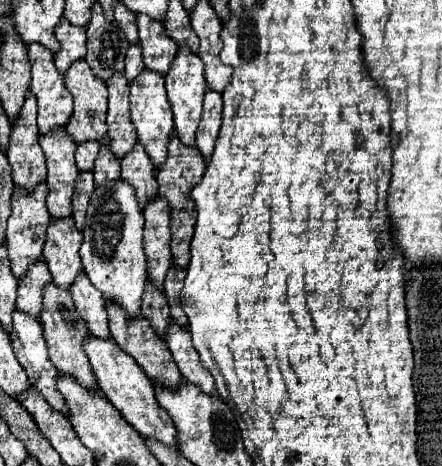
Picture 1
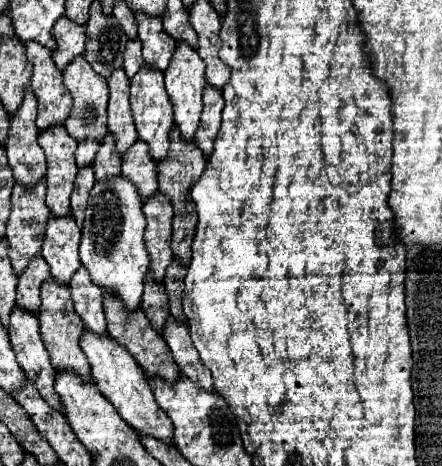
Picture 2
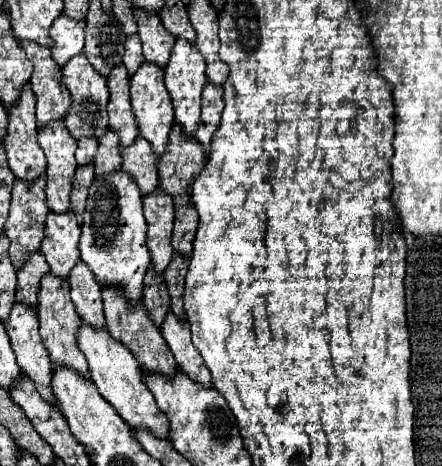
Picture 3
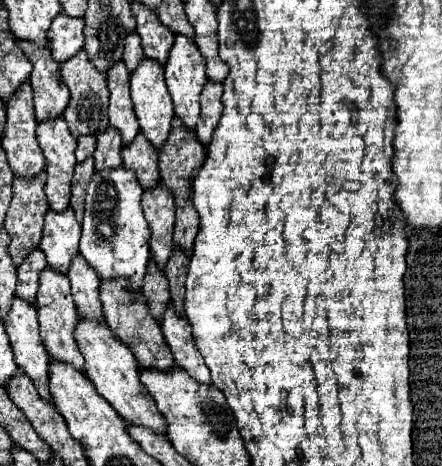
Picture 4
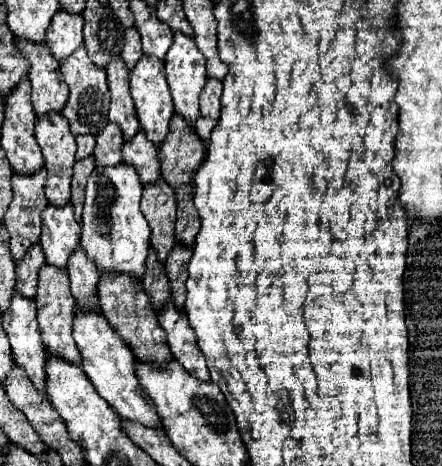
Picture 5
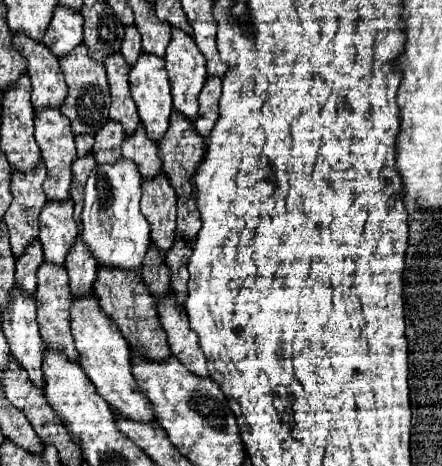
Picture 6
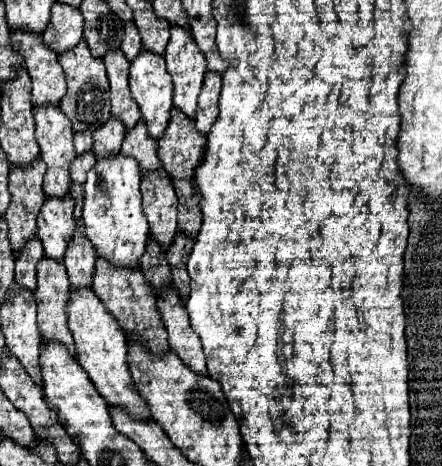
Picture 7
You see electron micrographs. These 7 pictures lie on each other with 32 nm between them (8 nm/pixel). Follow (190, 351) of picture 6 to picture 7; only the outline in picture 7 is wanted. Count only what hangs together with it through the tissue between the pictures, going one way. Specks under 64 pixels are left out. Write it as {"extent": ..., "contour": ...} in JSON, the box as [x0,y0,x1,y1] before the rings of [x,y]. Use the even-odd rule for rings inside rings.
{"extent":[158,288,208,374],"contour":[[[168,288],[158,294],[158,310],[164,322],[164,328],[168,330],[168,344],[170,350],[196,374],[208,374],[206,372],[206,358],[202,352],[202,344],[198,334],[190,328],[190,320],[186,314],[184,304],[178,298],[178,292],[174,288]]]}

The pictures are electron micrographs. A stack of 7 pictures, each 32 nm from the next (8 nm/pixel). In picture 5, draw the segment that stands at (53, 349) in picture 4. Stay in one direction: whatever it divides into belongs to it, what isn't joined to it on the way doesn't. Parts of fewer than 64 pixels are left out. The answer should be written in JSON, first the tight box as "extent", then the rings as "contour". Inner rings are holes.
{"extent":[34,266,82,366],"contour":[[[44,266],[38,274],[38,292],[34,298],[36,306],[38,306],[38,324],[40,324],[40,334],[42,334],[42,342],[46,346],[46,350],[52,356],[58,356],[66,362],[72,362],[76,366],[82,364],[82,356],[74,344],[72,338],[72,326],[74,326],[74,298],[70,294],[70,282],[68,282],[68,274],[62,272],[60,268],[54,266]]]}

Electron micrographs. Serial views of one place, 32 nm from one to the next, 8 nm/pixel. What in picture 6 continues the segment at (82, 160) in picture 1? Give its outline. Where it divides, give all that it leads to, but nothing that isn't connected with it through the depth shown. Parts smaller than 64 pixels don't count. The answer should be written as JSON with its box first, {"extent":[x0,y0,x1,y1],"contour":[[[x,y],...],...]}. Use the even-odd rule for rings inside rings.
{"extent":[76,134,94,158],"contour":[[[80,134],[76,136],[76,150],[78,150],[78,158],[84,158],[92,152],[94,146],[94,136],[92,134]]]}

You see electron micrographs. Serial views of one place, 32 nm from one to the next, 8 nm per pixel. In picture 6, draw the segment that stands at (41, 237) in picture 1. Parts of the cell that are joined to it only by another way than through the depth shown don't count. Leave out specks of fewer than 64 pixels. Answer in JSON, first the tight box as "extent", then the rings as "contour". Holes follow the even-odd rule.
{"extent":[4,164,48,258],"contour":[[[40,164],[32,172],[22,174],[22,172],[12,172],[12,204],[4,214],[4,222],[10,232],[10,246],[14,258],[20,258],[26,250],[26,244],[32,244],[38,240],[40,232],[40,222],[38,214],[48,202],[42,182],[46,180],[46,166]]]}

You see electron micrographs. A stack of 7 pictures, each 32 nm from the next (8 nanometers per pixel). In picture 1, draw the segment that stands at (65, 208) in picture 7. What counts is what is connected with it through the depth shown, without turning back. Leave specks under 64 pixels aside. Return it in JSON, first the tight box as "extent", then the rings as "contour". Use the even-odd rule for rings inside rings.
{"extent":[44,218,82,290],"contour":[[[72,218],[50,222],[48,240],[44,244],[44,260],[58,288],[70,290],[76,276],[82,272],[78,256],[80,244],[82,244],[82,234],[76,230]]]}

